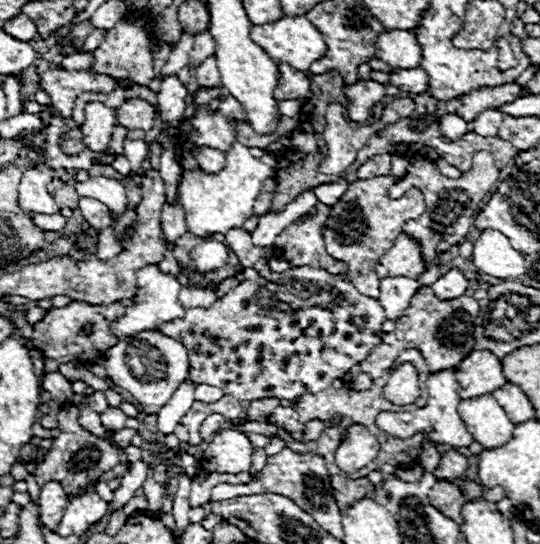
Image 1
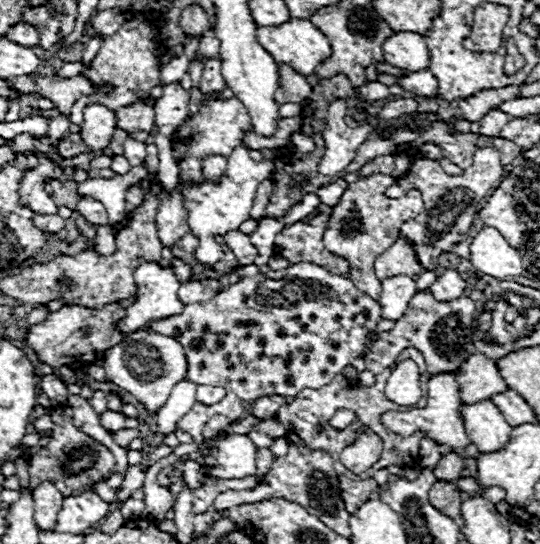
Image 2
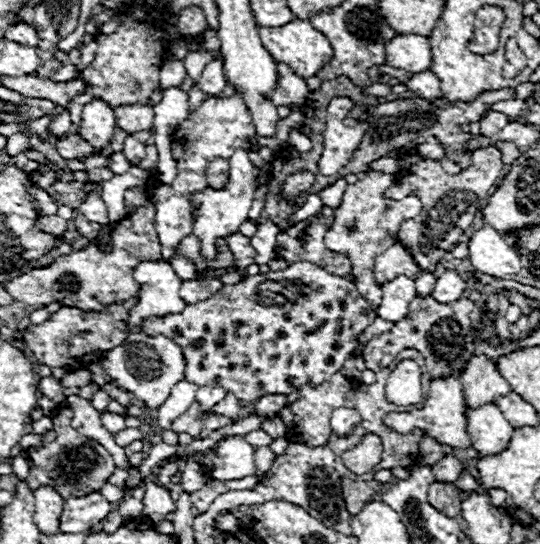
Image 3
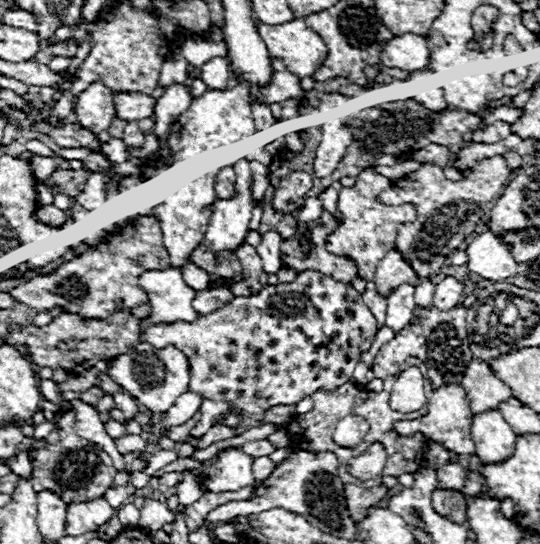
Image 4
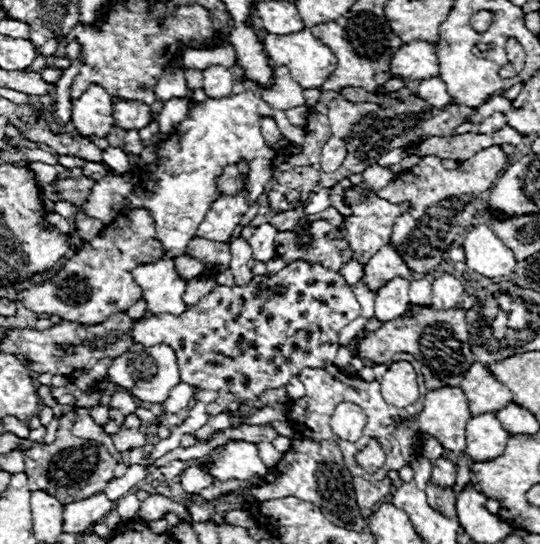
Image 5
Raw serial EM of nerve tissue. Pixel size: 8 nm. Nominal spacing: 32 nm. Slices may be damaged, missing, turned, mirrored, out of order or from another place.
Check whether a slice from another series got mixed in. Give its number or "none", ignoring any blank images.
none

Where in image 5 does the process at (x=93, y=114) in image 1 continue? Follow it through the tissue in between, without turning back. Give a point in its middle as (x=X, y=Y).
(x=92, y=115)

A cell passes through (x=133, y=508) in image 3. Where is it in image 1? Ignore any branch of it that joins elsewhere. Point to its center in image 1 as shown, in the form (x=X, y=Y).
(x=136, y=505)

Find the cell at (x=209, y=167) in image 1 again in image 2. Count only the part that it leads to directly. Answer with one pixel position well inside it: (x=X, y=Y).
(x=214, y=167)

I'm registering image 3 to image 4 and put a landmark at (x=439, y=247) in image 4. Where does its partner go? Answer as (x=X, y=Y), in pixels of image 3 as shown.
(x=439, y=241)

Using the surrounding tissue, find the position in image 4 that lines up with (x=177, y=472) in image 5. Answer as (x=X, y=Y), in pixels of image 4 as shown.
(x=174, y=484)

